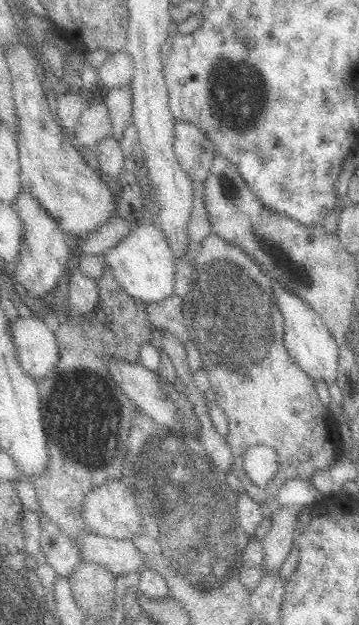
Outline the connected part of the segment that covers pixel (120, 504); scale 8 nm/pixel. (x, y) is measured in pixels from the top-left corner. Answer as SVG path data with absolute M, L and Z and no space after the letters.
M123 477L104 482L89 491L85 499L83 499L82 518L87 532L116 540L129 540L135 533L139 533L139 529L141 529L141 514L131 489L121 479Z

